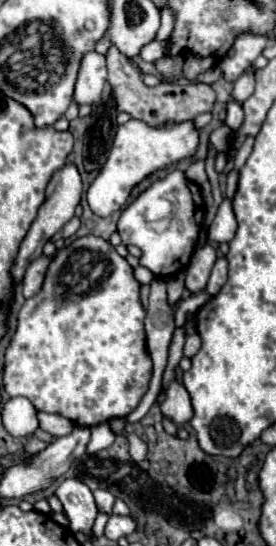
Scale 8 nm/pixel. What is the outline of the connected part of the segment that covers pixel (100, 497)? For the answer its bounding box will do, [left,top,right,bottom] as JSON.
[94,490,114,514]

